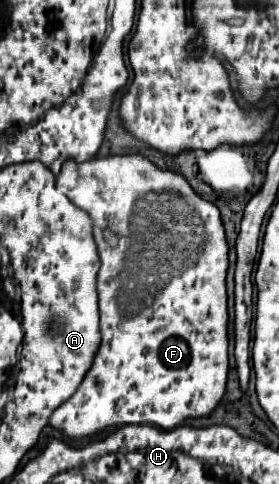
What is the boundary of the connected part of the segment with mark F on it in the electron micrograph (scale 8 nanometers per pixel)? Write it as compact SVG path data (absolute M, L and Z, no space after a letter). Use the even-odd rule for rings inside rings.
M114 155L114 157L98 157L90 159L86 163L66 163L62 167L62 175L56 177L56 187L64 195L70 197L70 201L84 209L92 221L94 221L94 239L98 245L98 253L102 259L102 267L98 273L98 306L100 313L101 343L98 355L94 359L94 365L86 373L86 379L82 381L82 387L66 401L62 403L54 415L50 417L50 425L64 431L68 437L80 439L96 435L108 427L120 427L120 425L156 425L160 429L174 429L176 425L182 425L184 419L192 417L204 417L214 411L218 401L224 397L226 391L226 377L228 377L228 307L226 307L226 269L228 269L228 243L220 219L218 207L208 203L206 199L194 195L192 187L176 175L174 171L162 171L154 163L150 163L142 155ZM126 251L150 251L150 267L152 271L122 271L124 269L124 257Z

